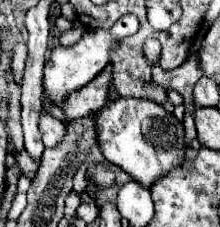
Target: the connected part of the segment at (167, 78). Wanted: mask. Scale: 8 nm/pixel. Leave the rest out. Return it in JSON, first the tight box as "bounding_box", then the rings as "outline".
{"bounding_box":[151,54,203,145],"outline":[[[197,54],[189,56],[185,64],[181,64],[179,68],[173,68],[171,72],[163,70],[161,66],[153,68],[153,76],[151,76],[151,84],[155,86],[163,86],[167,92],[169,90],[177,90],[183,96],[183,104],[185,104],[185,116],[183,125],[185,128],[185,144],[190,145],[191,141],[197,138],[196,126],[193,118],[195,112],[195,104],[193,104],[193,86],[195,82],[203,76],[201,68],[199,68],[199,60]]]}

